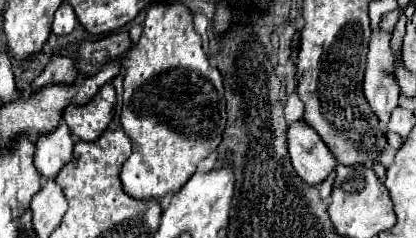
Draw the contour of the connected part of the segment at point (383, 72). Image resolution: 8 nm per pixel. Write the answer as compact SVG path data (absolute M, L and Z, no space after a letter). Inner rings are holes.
M379 32L371 34L369 40L369 56L367 56L367 70L365 70L365 98L373 108L375 116L387 124L393 108L399 100L399 86L393 78L395 72L395 56L389 46L391 34Z

